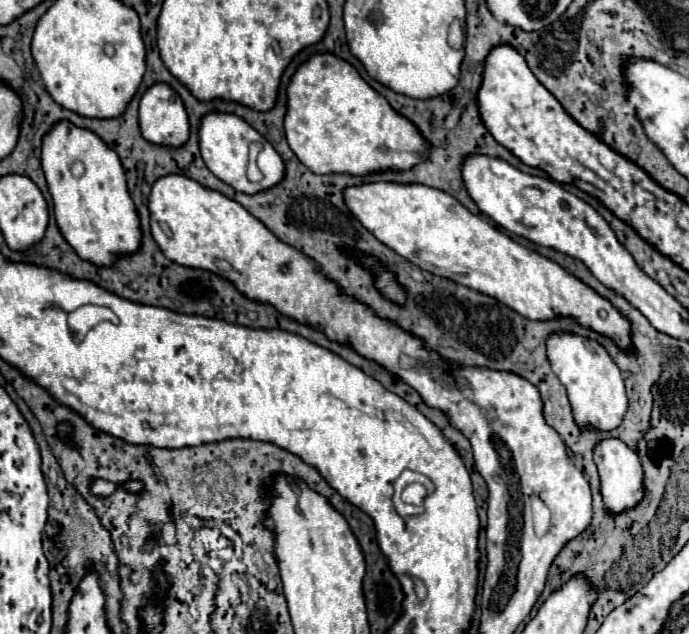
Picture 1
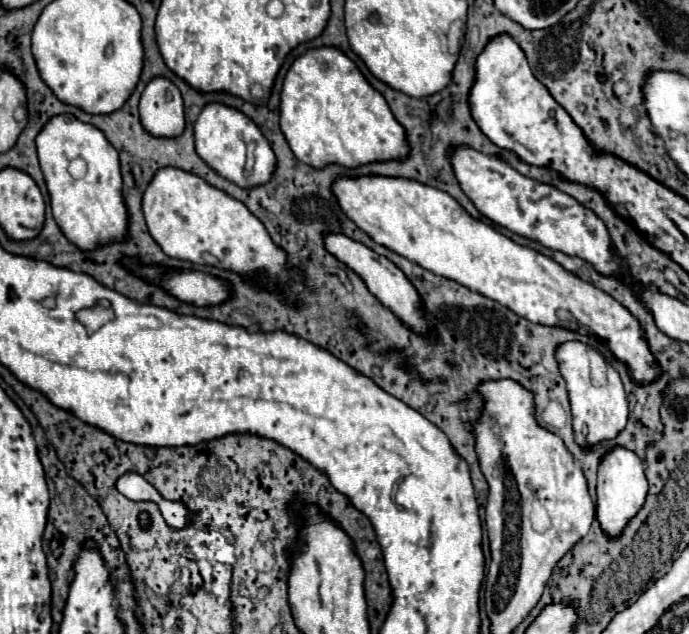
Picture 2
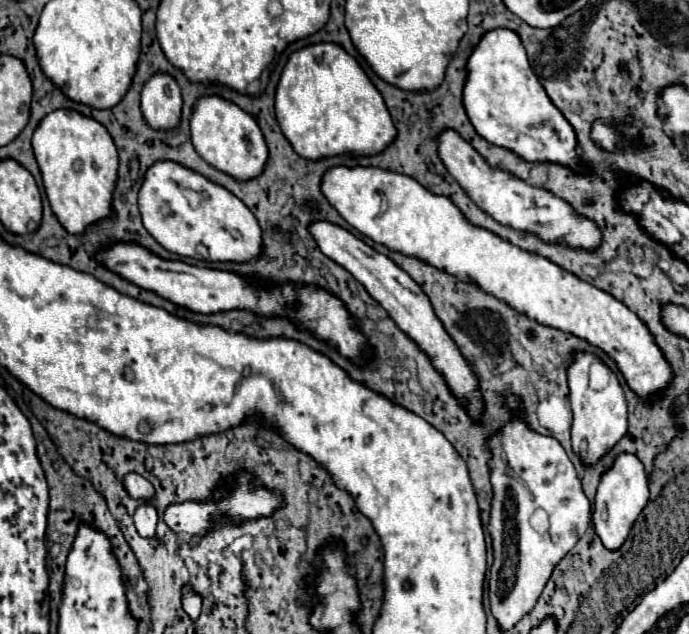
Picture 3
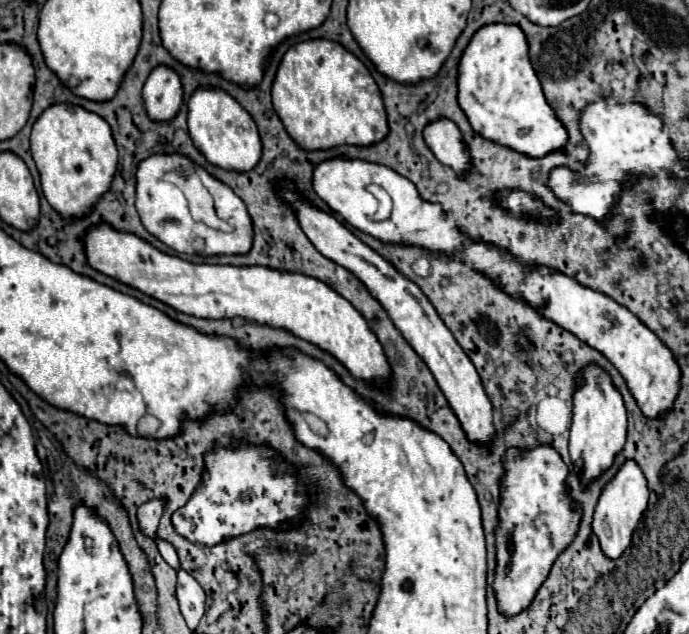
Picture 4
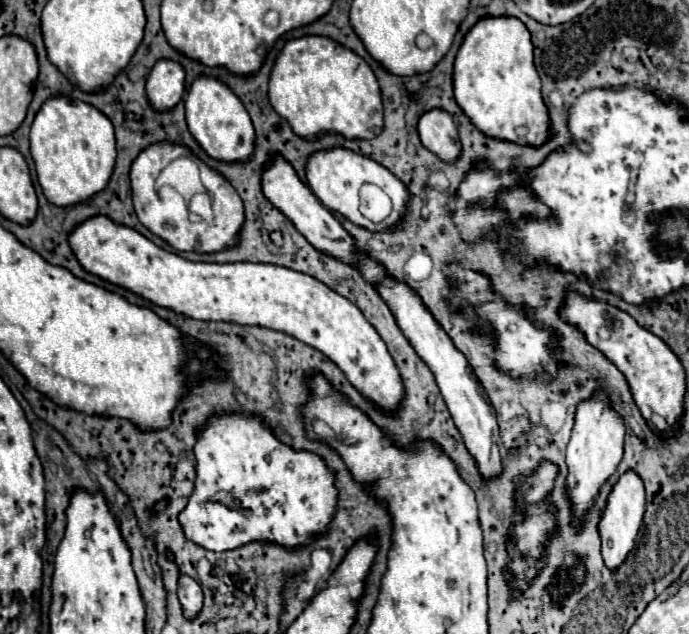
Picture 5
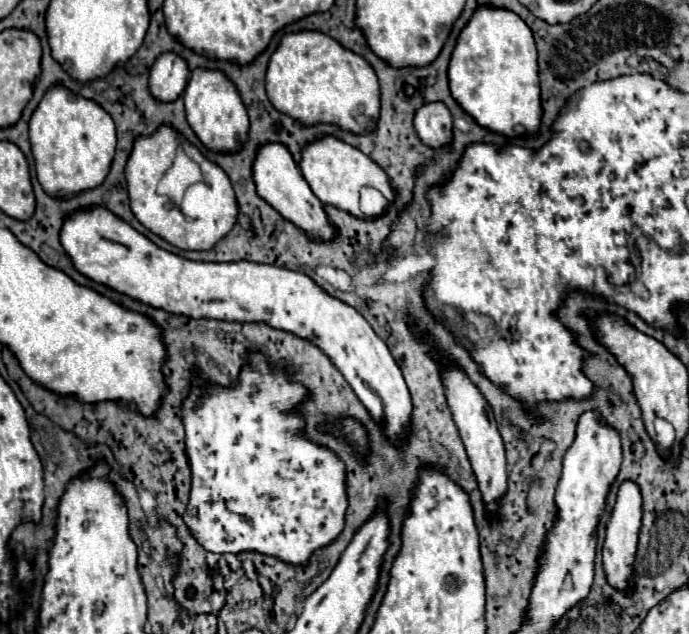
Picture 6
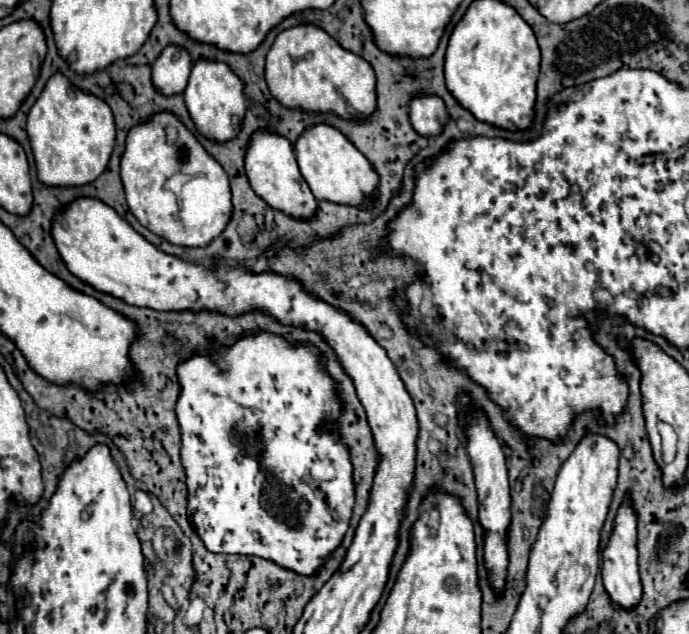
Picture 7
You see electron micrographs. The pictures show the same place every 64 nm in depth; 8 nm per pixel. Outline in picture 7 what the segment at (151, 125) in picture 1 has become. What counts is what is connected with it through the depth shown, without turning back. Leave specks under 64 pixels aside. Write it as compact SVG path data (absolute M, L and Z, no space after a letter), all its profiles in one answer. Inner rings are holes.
M168 46L152 64L152 84L164 96L182 94L192 70L192 60L186 50Z

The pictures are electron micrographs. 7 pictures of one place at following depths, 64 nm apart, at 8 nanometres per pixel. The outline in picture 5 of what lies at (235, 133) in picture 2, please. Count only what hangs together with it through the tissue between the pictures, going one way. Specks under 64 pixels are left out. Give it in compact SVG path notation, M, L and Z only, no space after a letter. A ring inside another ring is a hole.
M196 78L192 88L186 92L184 104L188 130L210 158L226 164L240 164L252 158L256 144L252 120L244 110L240 98L236 98L236 94L228 90L228 86L224 86L216 78Z

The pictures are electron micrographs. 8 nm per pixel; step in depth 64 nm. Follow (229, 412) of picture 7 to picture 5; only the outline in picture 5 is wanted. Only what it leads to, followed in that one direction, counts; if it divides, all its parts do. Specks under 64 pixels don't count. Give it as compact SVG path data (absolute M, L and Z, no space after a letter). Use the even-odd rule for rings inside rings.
M212 416L206 426L198 428L196 436L196 486L186 508L178 514L178 522L188 540L214 552L234 550L252 540L276 542L292 548L310 544L316 534L322 534L328 528L328 522L332 520L332 510L336 510L336 488L334 472L326 466L322 458L284 446L264 426L260 416Z

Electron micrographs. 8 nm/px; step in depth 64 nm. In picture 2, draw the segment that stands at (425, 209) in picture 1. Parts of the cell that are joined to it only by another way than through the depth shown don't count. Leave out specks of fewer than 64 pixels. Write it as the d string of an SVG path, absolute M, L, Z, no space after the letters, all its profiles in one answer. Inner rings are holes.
M384 176L338 178L332 192L344 214L378 244L438 276L508 306L530 322L564 326L586 336L604 338L614 356L632 366L636 382L656 378L656 366L652 366L652 354L648 354L648 346L644 346L646 340L640 324L620 302L576 278L552 258L520 246L490 224L472 218L450 194L406 178Z

